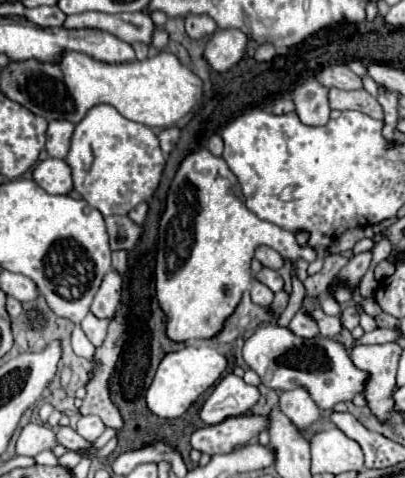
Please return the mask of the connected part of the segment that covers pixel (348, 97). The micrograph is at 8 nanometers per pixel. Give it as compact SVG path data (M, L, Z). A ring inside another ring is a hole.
M331 89L329 91L329 105L331 105L331 109L339 109L339 111L357 109L357 111L371 115L373 119L383 119L383 107L365 89L359 89L359 91Z

